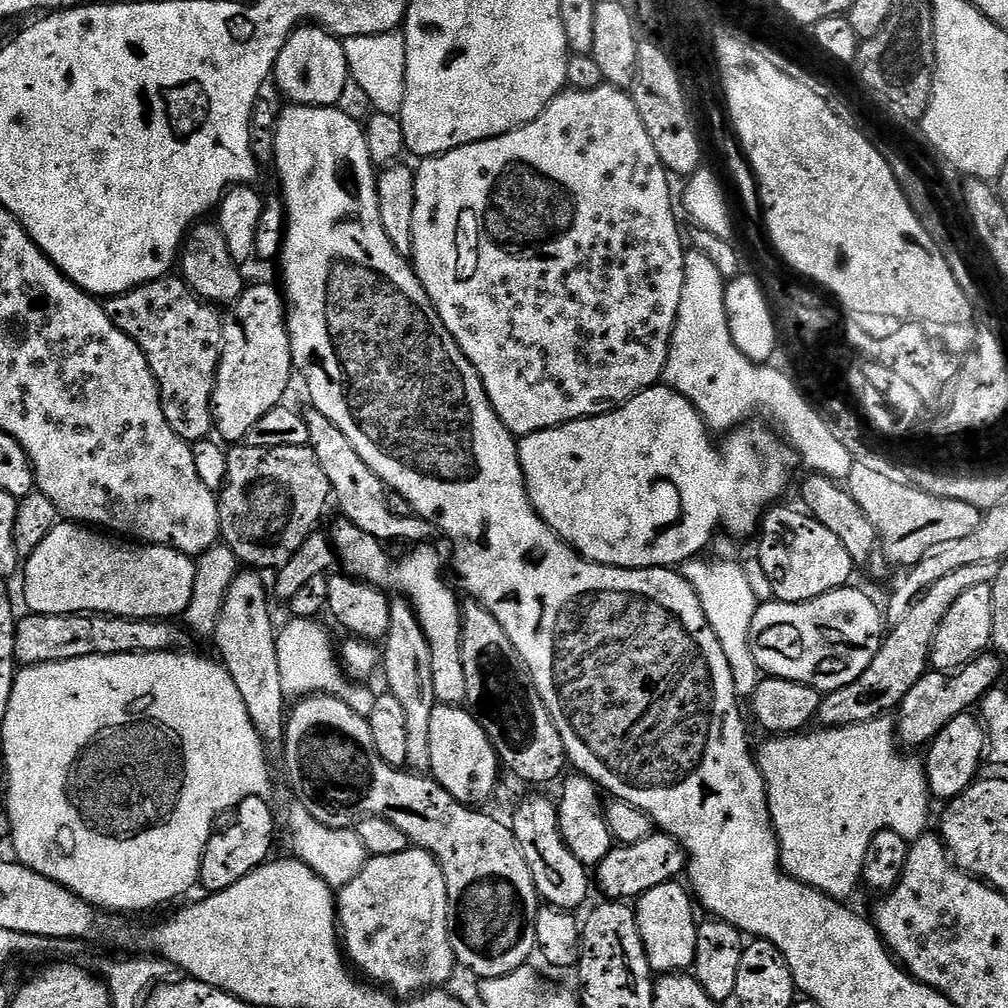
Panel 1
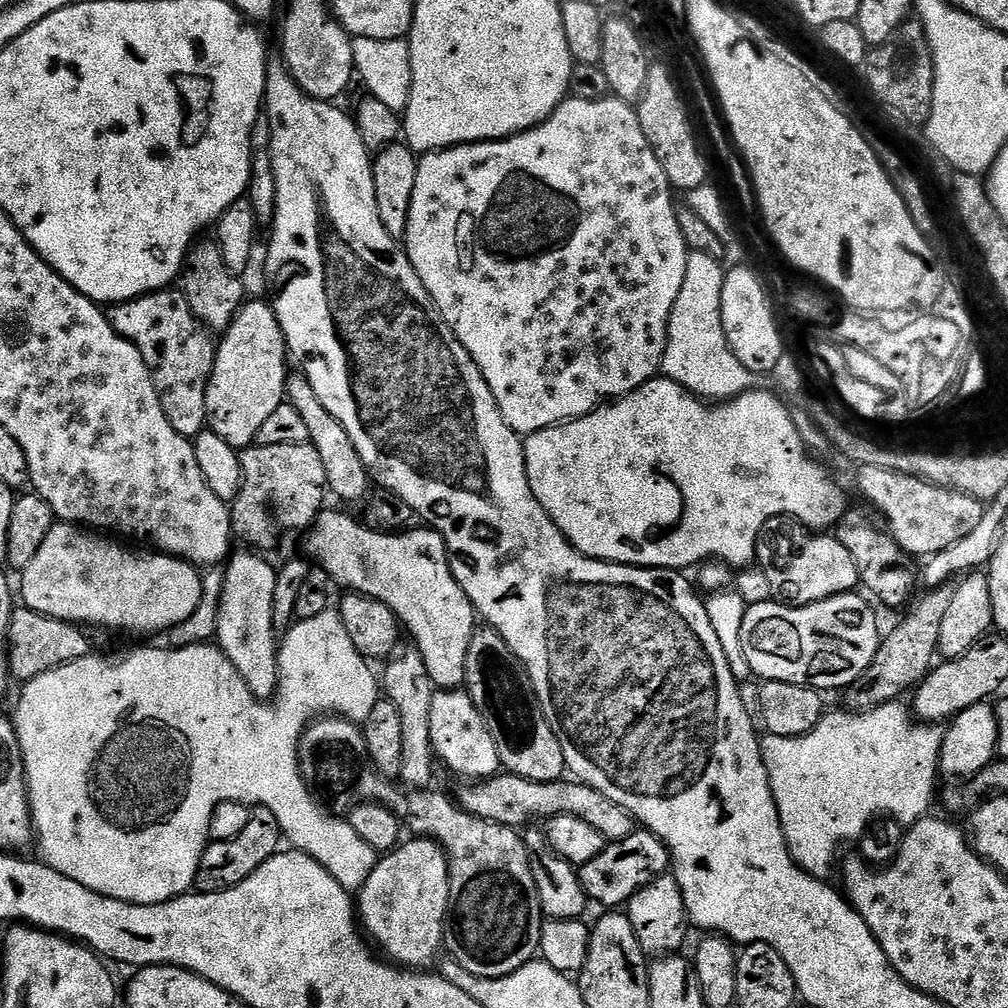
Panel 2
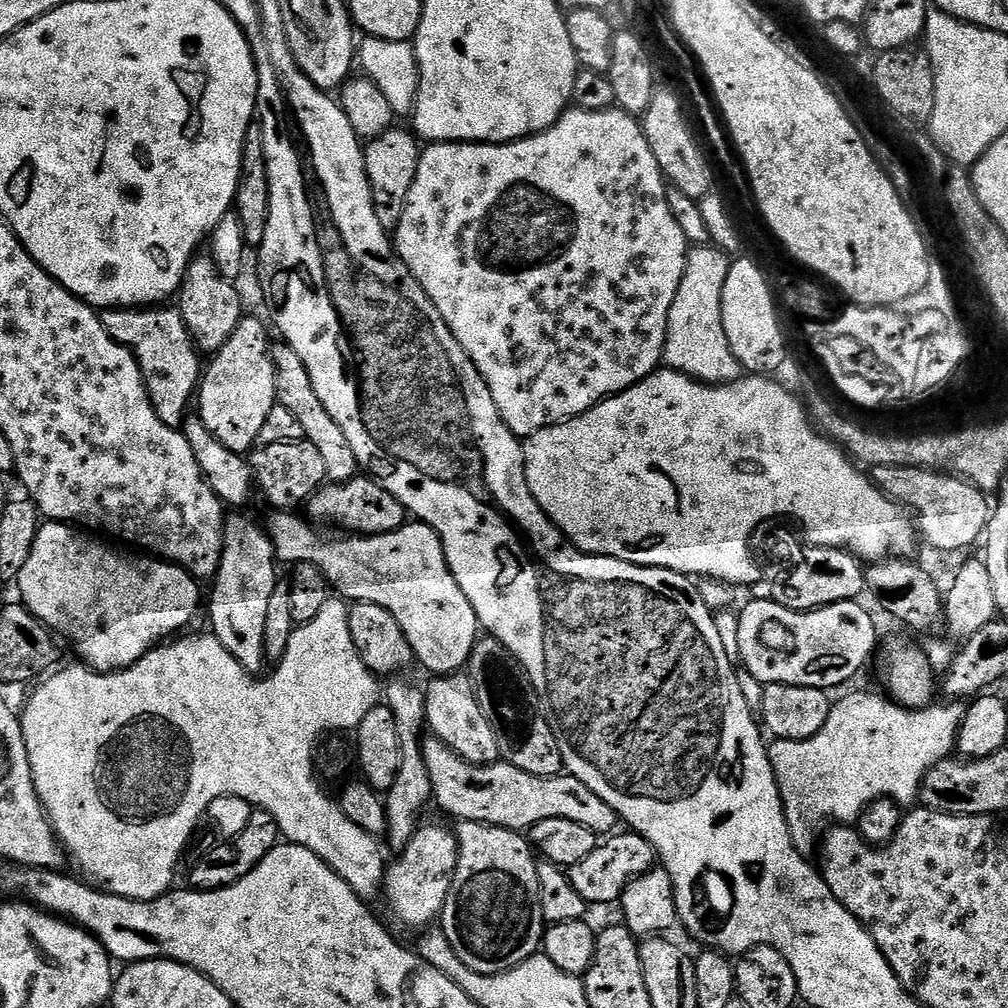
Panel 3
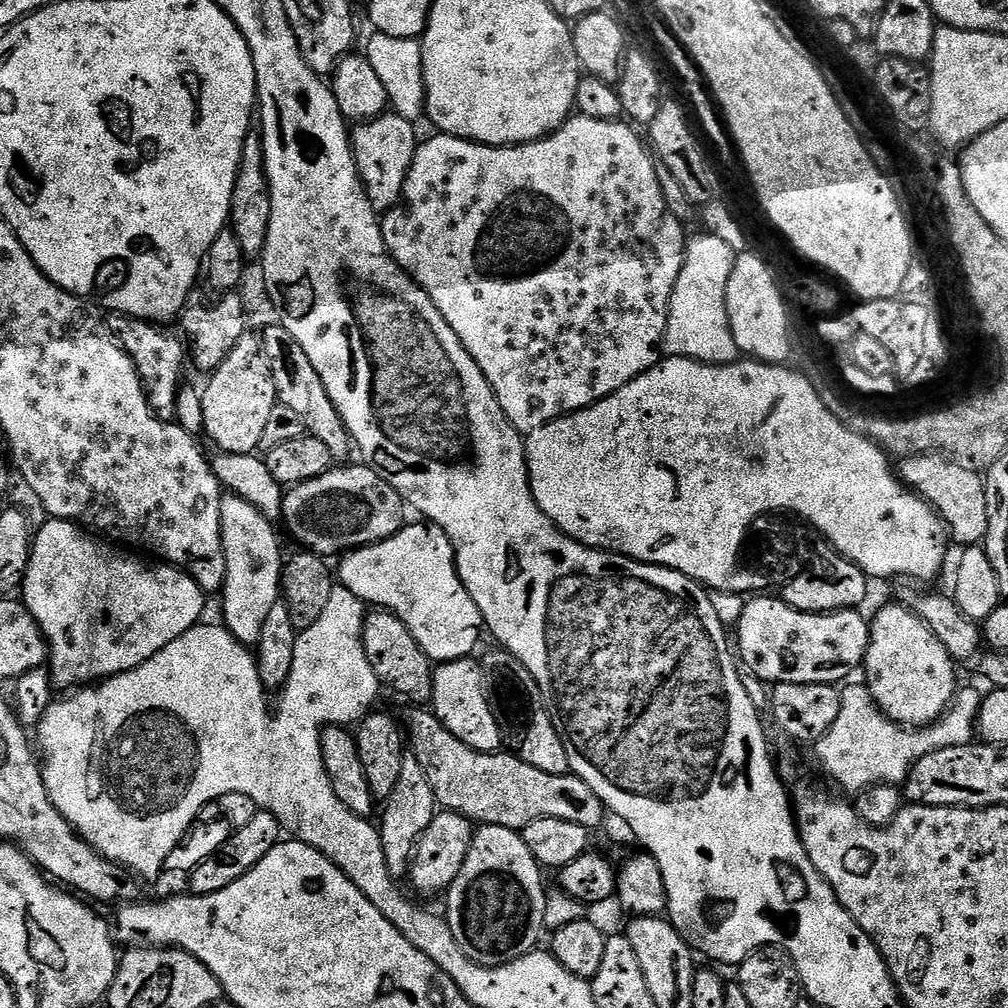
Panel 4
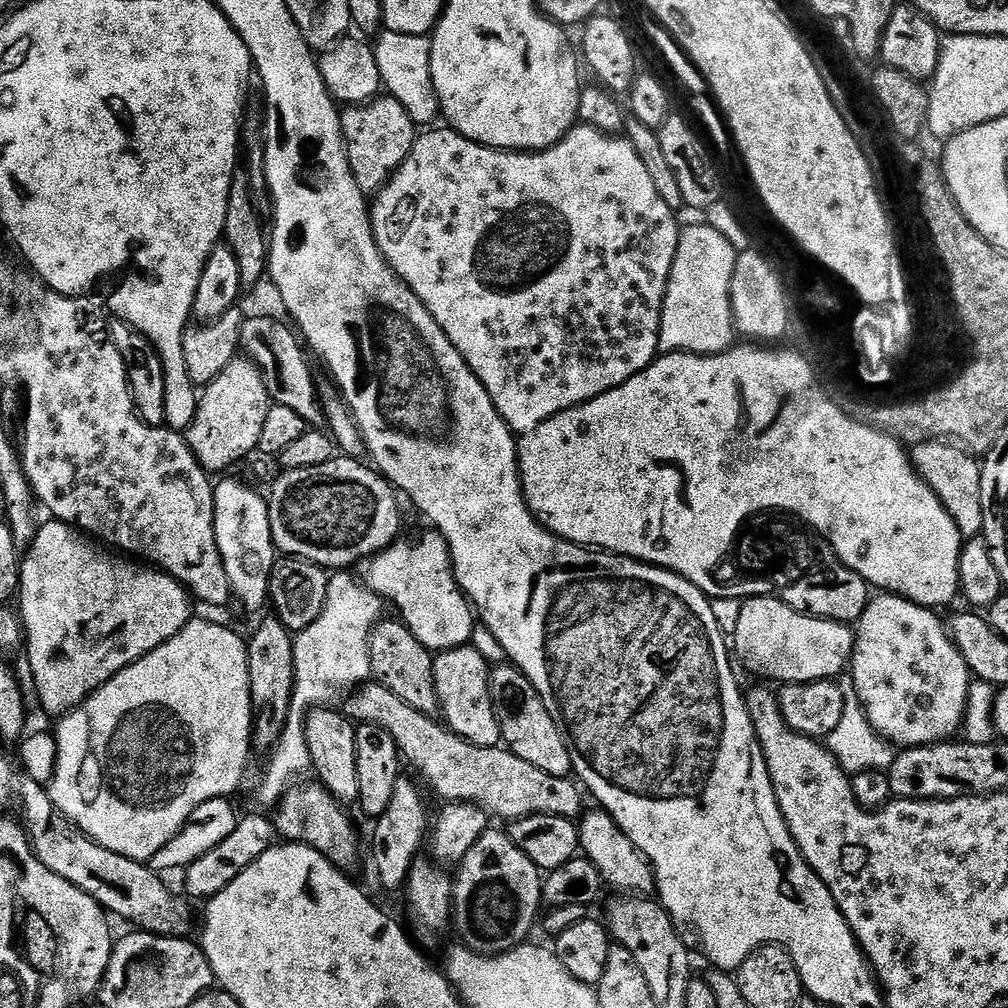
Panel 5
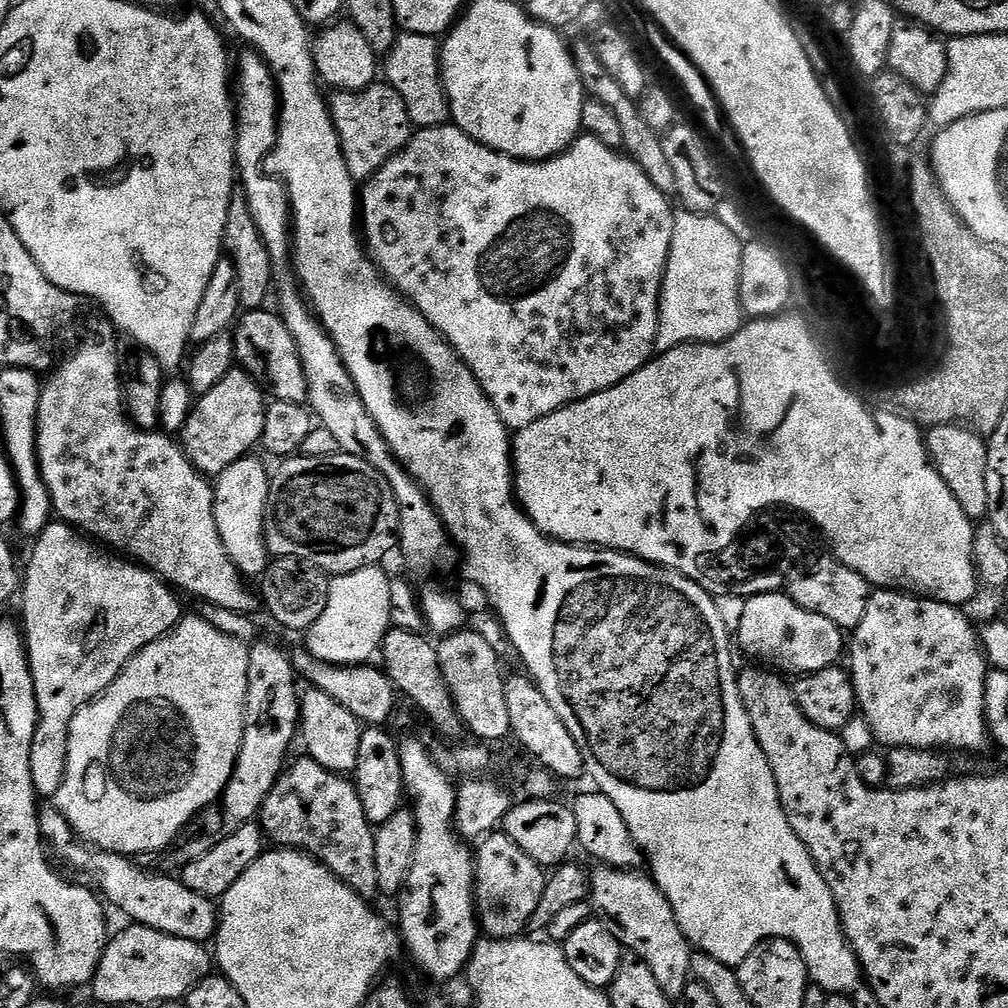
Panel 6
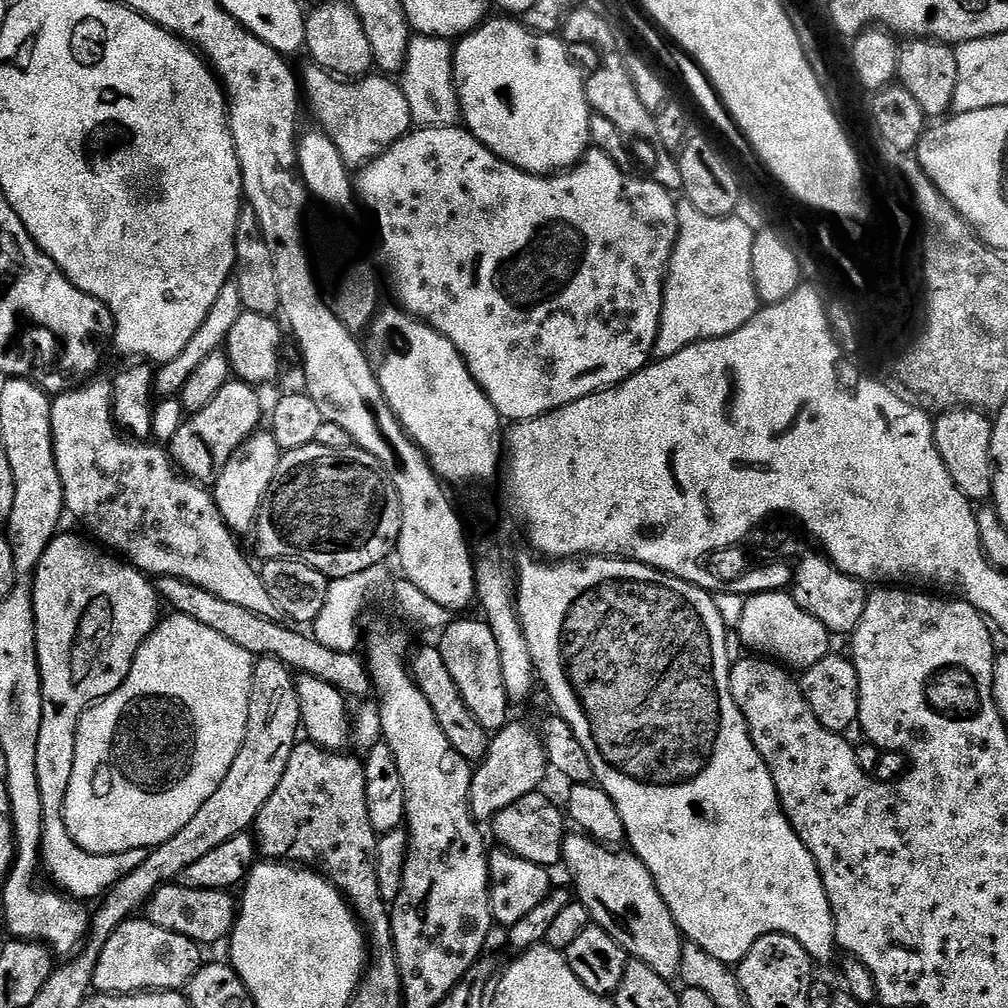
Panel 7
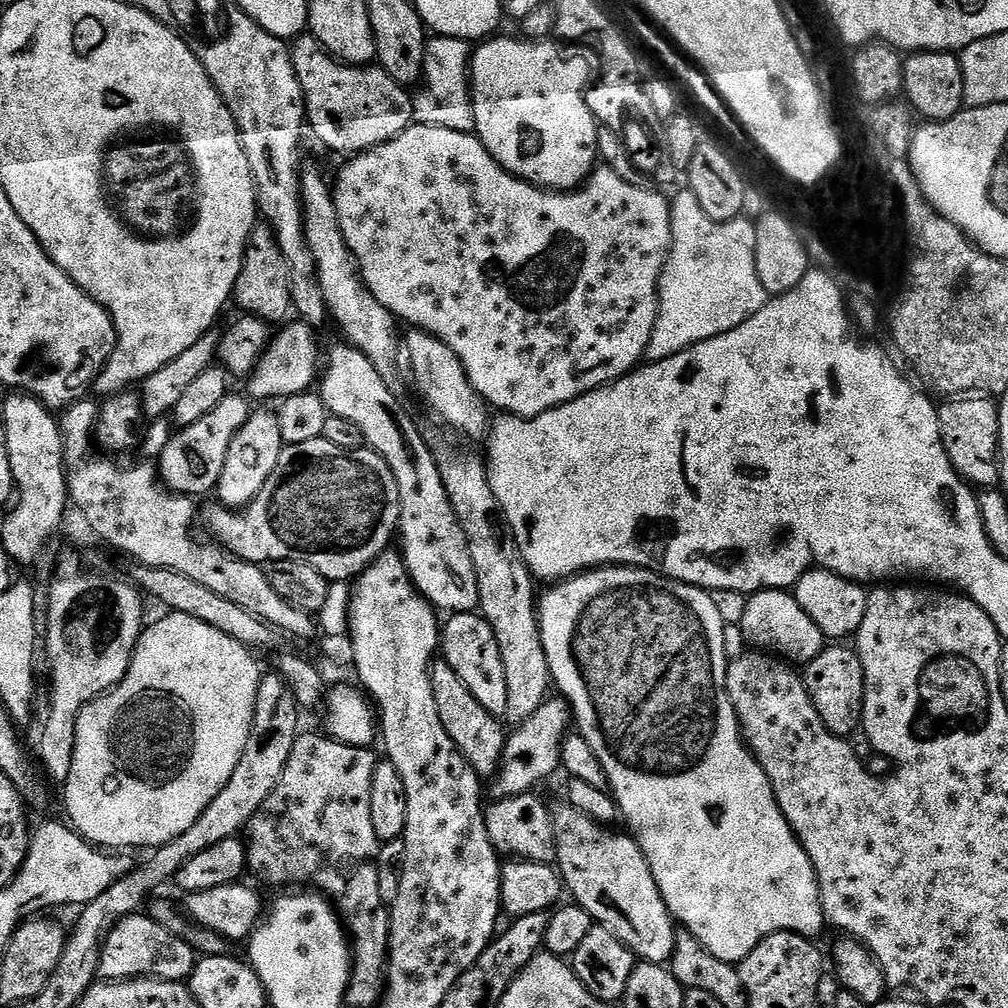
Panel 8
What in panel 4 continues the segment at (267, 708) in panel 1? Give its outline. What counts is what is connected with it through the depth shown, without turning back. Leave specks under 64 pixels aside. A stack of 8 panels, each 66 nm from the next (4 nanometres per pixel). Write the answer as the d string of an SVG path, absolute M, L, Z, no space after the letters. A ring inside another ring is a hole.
M225 495L220 502L220 537L226 562L224 575L223 627L234 639L245 646L255 646L262 634L266 614L281 599L280 540L276 537L273 521L267 520L241 496Z

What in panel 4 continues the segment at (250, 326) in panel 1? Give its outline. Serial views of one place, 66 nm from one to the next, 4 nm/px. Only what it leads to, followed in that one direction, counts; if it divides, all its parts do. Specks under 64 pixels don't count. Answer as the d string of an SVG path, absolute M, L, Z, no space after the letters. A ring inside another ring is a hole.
M245 334L226 354L226 362L207 377L208 385L202 388L203 435L208 435L220 452L246 456L260 448L262 433L270 410L278 403L270 366L260 353L260 341L255 335Z

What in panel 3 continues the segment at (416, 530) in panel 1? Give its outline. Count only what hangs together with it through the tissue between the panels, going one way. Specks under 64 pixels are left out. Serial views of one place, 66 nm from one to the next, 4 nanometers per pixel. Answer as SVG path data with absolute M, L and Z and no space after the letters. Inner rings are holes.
M276 342L272 345L272 361L276 367L276 398L279 404L286 406L294 418L298 418L298 423L304 431L304 439L308 440L322 454L326 462L326 474L328 480L333 484L344 484L357 475L358 465L354 458L354 450L350 450L350 442L346 442L346 434L342 434L342 426L330 418L326 406L322 406L322 398L314 394L314 386L310 382L310 374L294 354L294 350L289 344Z

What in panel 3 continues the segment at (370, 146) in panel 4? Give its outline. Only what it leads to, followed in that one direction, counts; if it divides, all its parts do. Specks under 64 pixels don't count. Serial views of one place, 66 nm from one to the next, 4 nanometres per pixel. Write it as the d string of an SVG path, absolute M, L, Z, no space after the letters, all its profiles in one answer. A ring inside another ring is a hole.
M393 126L378 138L369 140L363 145L364 165L372 187L372 200L376 204L378 222L382 222L385 230L395 229L396 223L402 218L410 186L414 186L414 174L418 174L422 144L407 127L405 128Z

